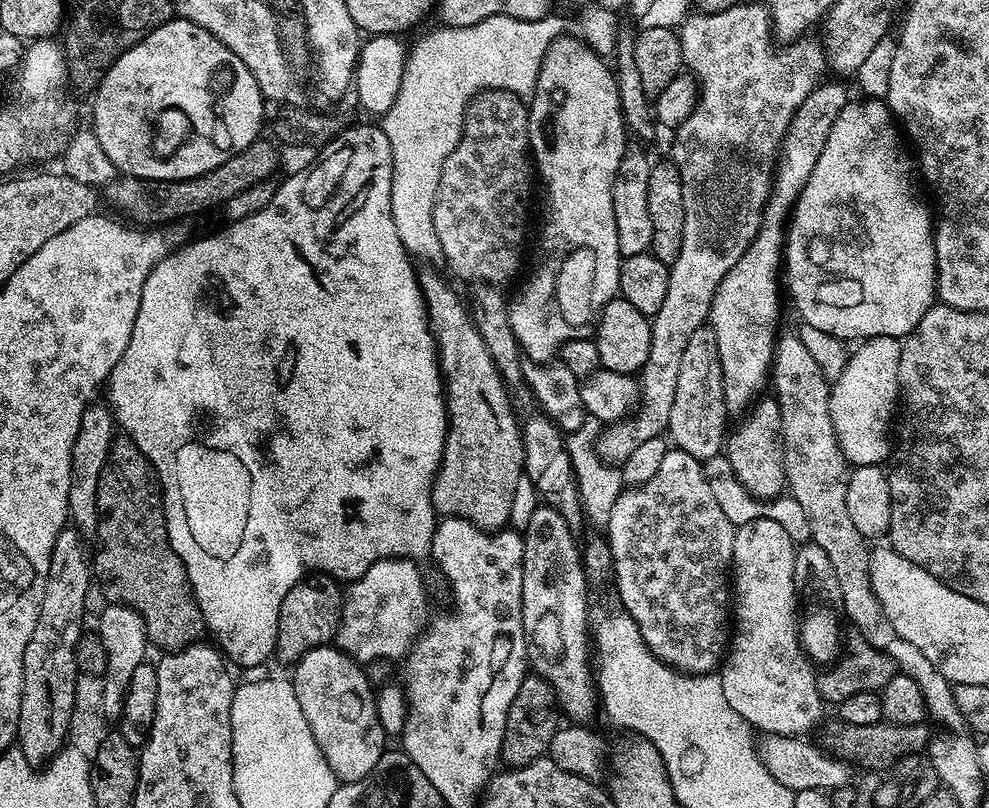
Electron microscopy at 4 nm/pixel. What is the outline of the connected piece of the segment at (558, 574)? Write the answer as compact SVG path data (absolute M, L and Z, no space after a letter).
M543 506L544 508L536 508L528 516L528 525L522 528L522 535L524 537L524 561L522 562L522 618L524 619L524 633L528 639L528 658L530 661L530 668L537 676L541 676L543 680L547 680L556 691L556 702L559 711L565 717L569 716L569 721L572 722L588 722L595 712L598 712L598 693L594 683L594 664L590 659L590 620L588 624L588 587L590 581L584 575L584 562L582 559L582 550L578 545L578 540L574 537L574 529L566 522L566 518L562 518L562 514L558 514L558 510L551 506Z

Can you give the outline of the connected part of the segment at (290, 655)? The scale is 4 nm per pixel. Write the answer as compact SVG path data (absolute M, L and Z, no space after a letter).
M328 578L323 581L324 588L316 584L301 582L291 588L280 607L278 618L277 657L295 662L315 648L331 645L340 628L340 609L344 607L345 589L337 581Z

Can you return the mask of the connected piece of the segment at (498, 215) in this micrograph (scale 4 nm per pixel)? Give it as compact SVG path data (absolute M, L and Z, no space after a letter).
M489 88L487 92L479 92L475 98L468 103L468 109L464 112L464 129L460 135L458 146L446 158L442 166L442 174L438 178L438 194L434 198L434 231L438 234L438 242L442 242L442 254L448 268L456 276L461 276L467 282L483 282L504 286L504 283L520 268L520 243L524 240L524 227L528 220L528 195L532 192L532 176L534 180L534 161L528 147L528 108L521 97L515 96L513 92Z

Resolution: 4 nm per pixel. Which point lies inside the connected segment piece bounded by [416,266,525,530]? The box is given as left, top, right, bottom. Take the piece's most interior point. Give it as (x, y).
(483, 459)

